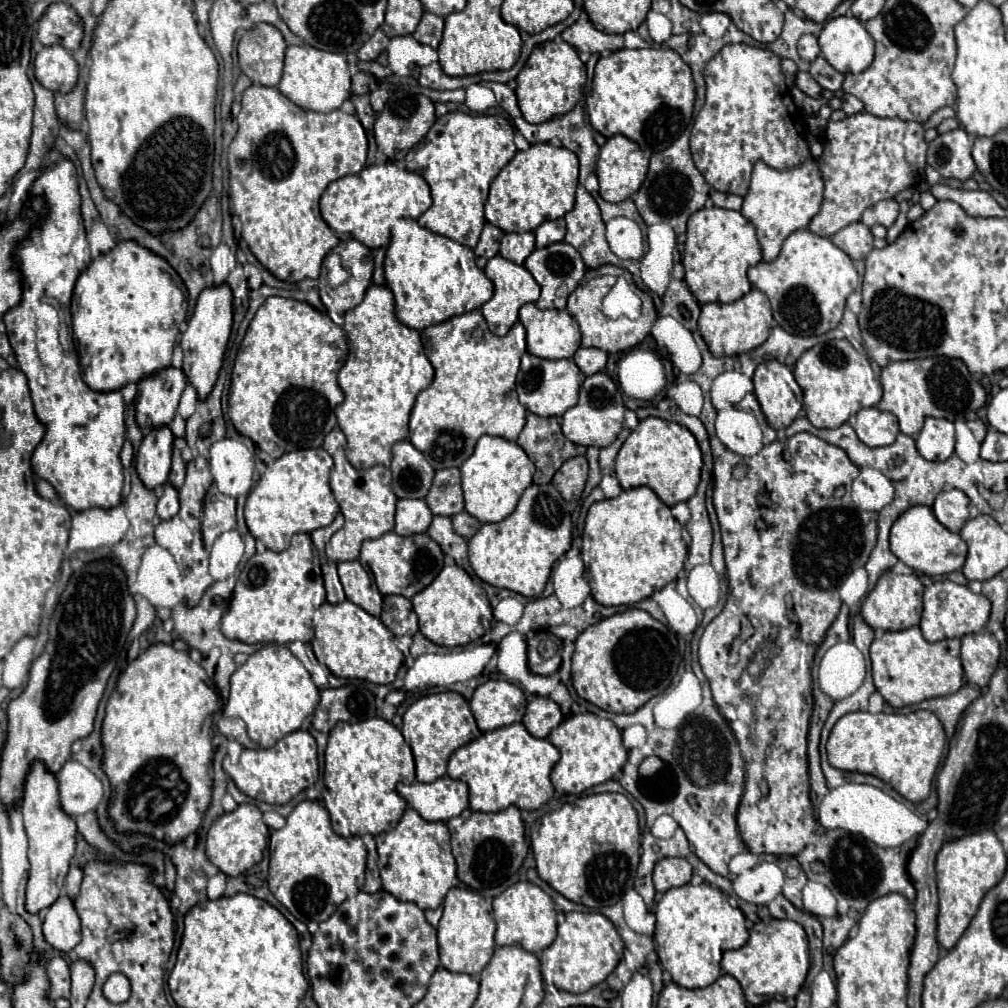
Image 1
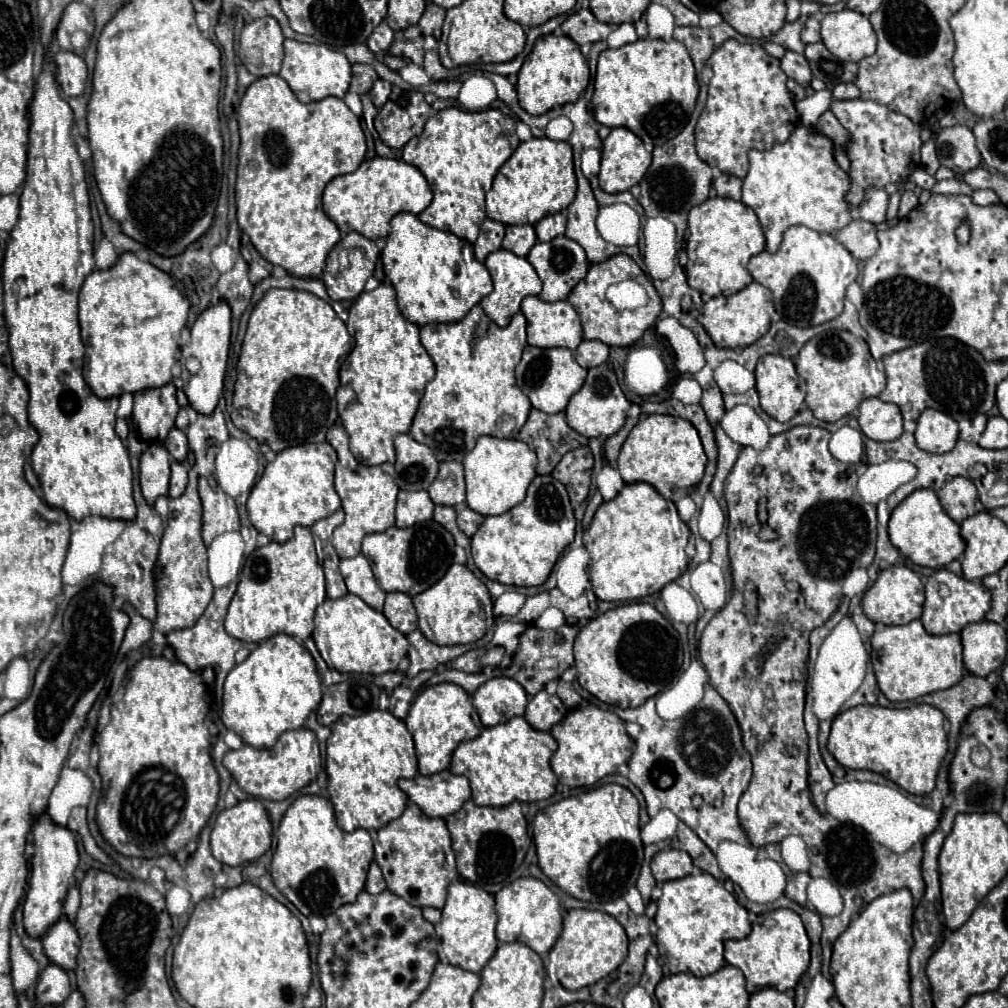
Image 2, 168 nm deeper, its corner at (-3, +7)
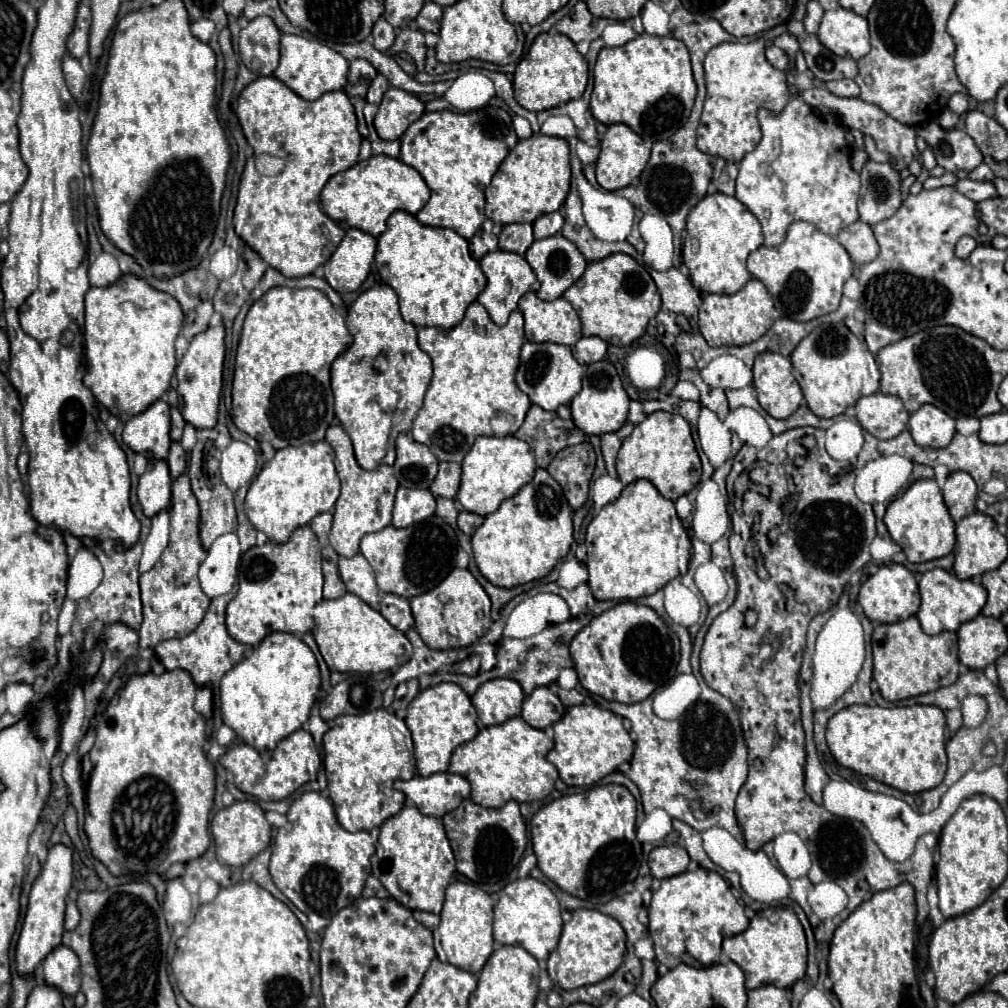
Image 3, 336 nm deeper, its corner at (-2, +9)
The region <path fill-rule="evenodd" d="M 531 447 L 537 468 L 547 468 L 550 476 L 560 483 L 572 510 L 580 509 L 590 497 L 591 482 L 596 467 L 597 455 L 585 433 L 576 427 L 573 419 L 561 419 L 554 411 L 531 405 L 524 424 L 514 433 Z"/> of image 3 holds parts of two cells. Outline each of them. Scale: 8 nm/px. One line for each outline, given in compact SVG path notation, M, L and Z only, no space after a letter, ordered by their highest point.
M533 404L526 413L524 424L514 435L531 447L537 468L547 468L559 451L587 440L573 419L565 421L558 413Z
M587 440L565 447L554 456L547 470L560 483L572 510L580 509L590 497L597 455Z

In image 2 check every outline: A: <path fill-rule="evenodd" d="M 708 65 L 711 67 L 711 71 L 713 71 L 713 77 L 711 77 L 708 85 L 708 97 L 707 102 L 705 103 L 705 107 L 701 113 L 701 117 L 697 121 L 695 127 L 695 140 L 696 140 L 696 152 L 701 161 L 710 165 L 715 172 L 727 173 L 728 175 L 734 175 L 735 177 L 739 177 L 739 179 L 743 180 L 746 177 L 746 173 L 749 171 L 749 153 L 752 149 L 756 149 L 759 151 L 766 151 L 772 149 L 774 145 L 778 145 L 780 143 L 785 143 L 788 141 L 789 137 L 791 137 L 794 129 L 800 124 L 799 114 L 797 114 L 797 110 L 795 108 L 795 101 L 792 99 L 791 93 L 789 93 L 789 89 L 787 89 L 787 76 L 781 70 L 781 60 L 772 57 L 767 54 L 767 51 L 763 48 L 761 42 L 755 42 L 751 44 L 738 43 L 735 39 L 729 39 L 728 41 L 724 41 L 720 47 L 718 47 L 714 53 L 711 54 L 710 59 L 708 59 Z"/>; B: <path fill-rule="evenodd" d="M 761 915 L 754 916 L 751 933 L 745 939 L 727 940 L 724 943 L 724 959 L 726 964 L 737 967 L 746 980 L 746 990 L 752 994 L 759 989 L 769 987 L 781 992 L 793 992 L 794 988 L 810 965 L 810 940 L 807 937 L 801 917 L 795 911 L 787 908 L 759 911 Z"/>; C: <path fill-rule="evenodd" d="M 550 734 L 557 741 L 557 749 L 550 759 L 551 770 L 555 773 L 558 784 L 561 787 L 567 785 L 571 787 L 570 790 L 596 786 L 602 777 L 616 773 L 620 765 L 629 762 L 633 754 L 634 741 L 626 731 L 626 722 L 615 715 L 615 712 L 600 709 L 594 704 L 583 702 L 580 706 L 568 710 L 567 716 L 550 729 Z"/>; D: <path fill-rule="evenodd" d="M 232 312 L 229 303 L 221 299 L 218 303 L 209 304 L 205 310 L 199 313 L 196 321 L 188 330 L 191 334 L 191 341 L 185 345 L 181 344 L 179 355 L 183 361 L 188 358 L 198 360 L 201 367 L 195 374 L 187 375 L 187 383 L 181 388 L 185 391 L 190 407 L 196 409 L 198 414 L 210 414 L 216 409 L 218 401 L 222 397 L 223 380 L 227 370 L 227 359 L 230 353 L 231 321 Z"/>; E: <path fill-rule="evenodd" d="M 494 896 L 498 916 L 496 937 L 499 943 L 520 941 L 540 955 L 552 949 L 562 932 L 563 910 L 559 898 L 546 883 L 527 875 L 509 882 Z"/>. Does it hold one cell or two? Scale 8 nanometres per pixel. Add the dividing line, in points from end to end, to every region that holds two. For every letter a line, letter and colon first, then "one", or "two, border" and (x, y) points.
A: one
B: one
C: one
D: one
E: one

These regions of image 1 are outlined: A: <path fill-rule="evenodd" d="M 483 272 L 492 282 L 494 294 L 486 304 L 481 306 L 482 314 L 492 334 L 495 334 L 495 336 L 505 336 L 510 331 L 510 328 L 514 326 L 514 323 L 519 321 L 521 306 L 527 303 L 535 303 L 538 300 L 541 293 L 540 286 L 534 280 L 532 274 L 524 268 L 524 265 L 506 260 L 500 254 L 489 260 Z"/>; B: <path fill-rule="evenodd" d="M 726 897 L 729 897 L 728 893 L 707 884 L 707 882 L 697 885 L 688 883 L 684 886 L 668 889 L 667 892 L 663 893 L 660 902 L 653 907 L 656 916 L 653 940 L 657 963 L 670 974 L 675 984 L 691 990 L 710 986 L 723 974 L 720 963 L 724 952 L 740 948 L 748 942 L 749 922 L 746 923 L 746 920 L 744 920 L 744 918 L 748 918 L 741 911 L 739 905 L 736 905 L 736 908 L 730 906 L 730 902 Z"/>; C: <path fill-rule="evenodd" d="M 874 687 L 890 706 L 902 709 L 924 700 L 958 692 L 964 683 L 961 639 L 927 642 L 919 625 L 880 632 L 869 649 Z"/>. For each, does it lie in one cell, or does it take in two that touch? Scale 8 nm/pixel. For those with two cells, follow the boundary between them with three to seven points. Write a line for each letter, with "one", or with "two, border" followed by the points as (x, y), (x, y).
A: one
B: one
C: one

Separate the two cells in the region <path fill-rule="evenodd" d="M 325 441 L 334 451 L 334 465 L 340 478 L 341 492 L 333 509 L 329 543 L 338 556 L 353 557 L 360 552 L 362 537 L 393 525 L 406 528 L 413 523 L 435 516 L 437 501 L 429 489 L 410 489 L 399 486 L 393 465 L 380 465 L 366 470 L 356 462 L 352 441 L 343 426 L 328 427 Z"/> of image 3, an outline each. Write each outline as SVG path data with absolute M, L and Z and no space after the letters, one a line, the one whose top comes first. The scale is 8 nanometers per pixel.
M343 426L328 427L325 441L334 451L334 465L340 478L341 492L333 509L333 523L329 543L338 556L353 557L360 552L362 537L376 533L391 525L395 493L399 483L394 475L393 465L380 465L377 469L366 470L356 462L352 441Z
M398 486L391 525L396 528L409 527L413 523L435 516L436 507L436 498L429 489Z

